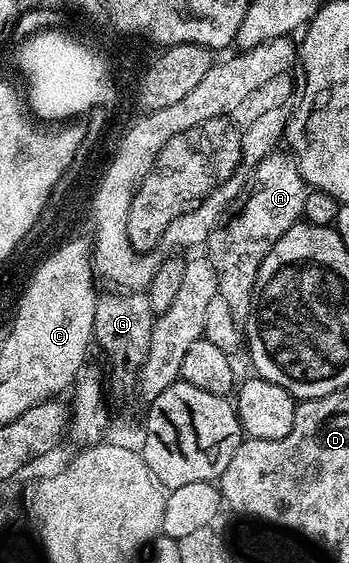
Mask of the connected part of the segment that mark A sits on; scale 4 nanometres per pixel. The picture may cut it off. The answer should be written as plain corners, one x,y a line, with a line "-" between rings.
285,150
270,152
257,165
255,175
257,185
254,186
253,193
246,198
241,213
233,217
230,215
228,219
218,224
207,244
207,255
217,275
217,294
223,298
223,302
227,302
227,310
231,310
231,314
238,322
244,321
253,307
253,287
263,258
269,253
271,246
275,246
275,242
279,242
279,238
283,238
283,234
287,234
287,230
291,230
291,226
302,219
303,202
307,191
305,179
299,174
296,160

